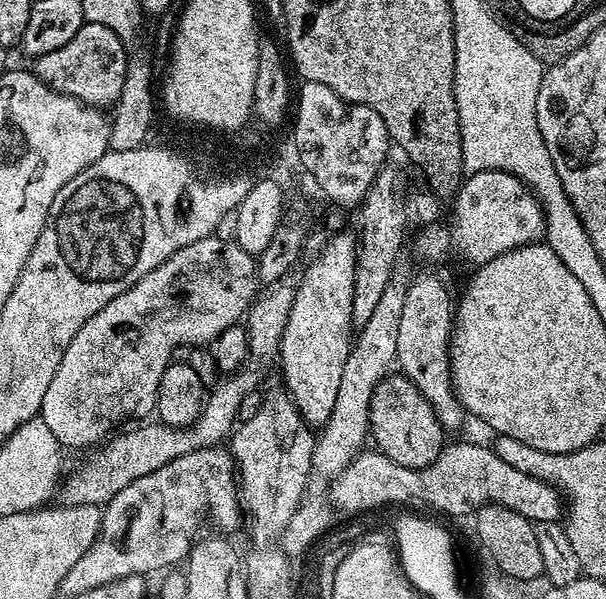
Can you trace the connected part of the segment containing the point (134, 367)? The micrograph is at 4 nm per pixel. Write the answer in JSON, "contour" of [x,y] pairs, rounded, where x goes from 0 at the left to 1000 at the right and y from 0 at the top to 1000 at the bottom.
{"contour":[[[342,396],[284,422],[284,429],[231,462],[231,469],[224,469],[210,486],[182,499],[178,509],[172,509],[172,516],[165,516],[165,523],[152,528],[132,556],[119,563],[73,654],[66,688],[69,706],[86,716],[104,748],[153,748],[190,718],[186,713],[193,706],[219,693],[241,693],[246,686],[249,691],[261,671],[264,629],[289,598],[287,584],[305,573],[351,574],[378,544],[391,541],[408,524],[408,514],[421,494],[419,472],[421,427],[411,426],[394,406],[378,399]]]}

